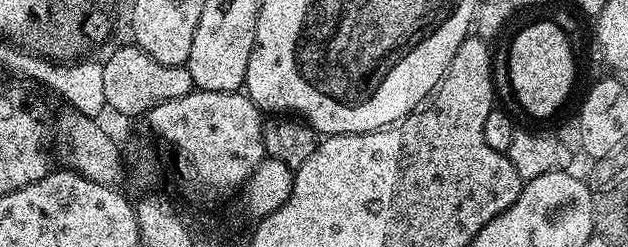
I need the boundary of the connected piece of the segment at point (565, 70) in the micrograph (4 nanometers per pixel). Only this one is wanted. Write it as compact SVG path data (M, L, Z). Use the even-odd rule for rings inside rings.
M552 21L530 23L520 28L510 43L510 87L514 90L515 101L534 119L556 114L574 87L574 47L570 43L573 43L571 36L565 35Z

